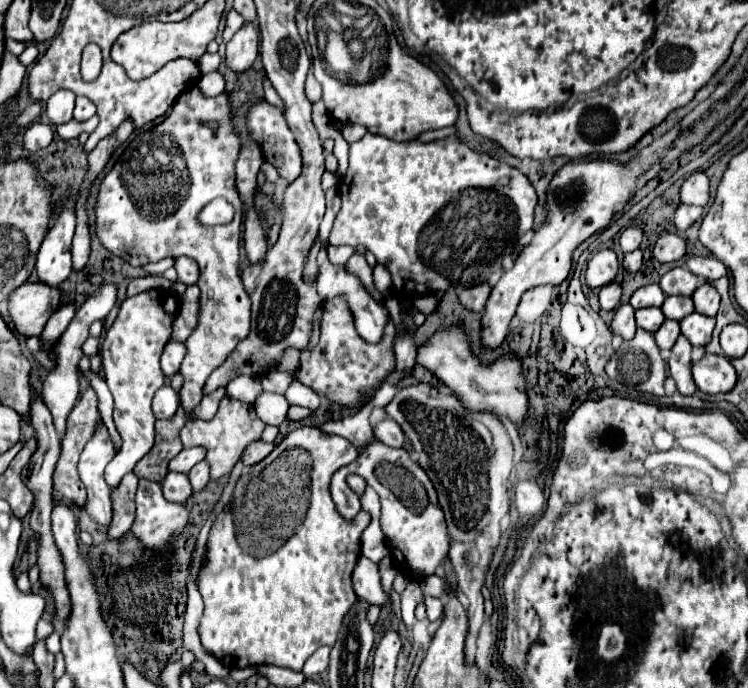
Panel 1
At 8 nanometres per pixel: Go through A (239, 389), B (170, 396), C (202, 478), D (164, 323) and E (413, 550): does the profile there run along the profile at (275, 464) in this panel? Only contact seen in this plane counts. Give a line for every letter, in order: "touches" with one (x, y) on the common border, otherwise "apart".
A: apart
B: apart
C: apart
D: apart
E: touches (332, 497)

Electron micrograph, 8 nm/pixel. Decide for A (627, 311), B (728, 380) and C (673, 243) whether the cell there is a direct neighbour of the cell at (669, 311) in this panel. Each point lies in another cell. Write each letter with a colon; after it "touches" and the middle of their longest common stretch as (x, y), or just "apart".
A: apart
B: apart
C: apart

